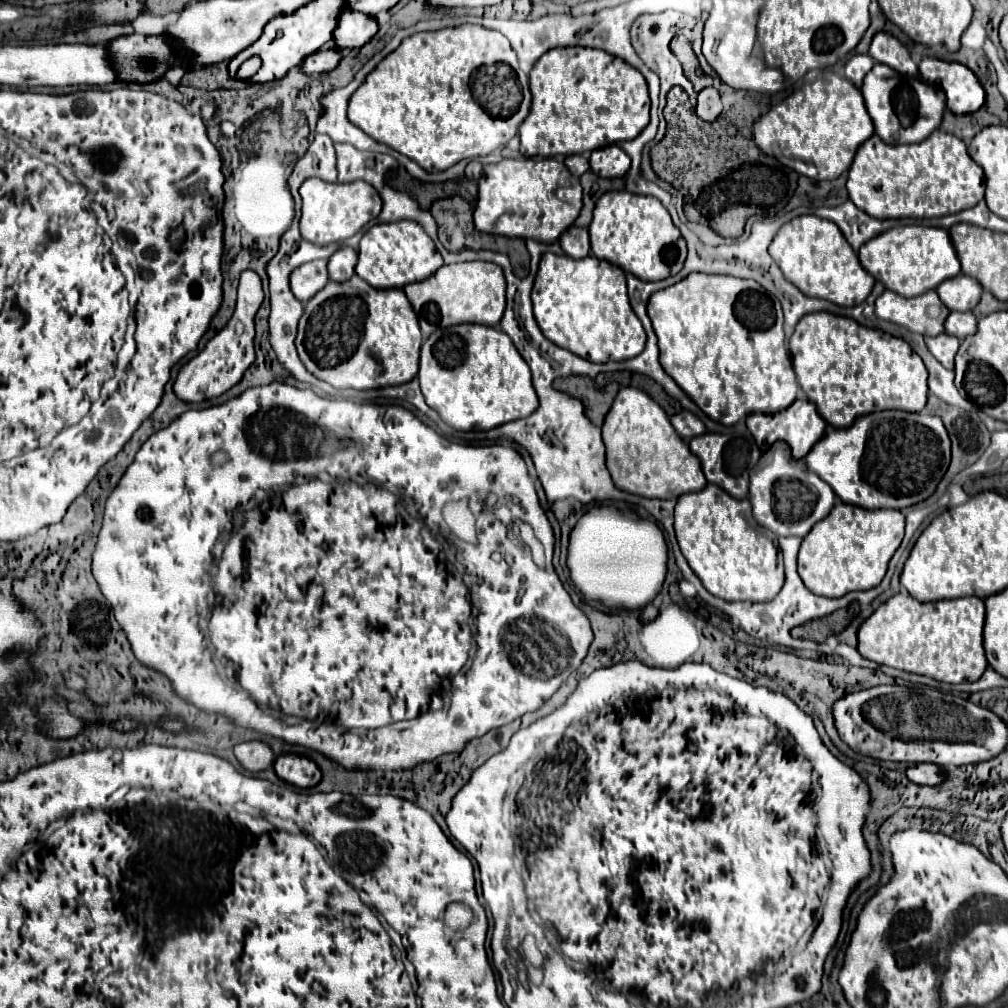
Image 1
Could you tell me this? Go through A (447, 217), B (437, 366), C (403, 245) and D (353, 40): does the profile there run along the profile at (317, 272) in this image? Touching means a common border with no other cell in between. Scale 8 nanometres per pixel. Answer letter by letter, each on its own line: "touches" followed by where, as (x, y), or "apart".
A: apart
B: apart
C: apart
D: apart

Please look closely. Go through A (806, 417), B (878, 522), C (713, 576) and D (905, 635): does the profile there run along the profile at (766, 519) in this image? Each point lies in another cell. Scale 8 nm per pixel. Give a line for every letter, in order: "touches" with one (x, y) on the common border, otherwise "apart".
A: touches (791, 452)
B: touches (820, 519)
C: touches (754, 517)
D: apart

